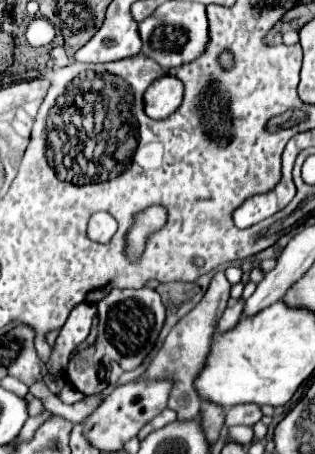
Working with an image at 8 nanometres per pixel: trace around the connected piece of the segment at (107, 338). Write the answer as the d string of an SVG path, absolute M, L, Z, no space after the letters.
M112 289L100 303L98 303L98 339L96 345L72 355L66 377L68 381L84 395L102 393L108 387L110 377L110 359L120 363L124 371L134 371L142 365L142 361L152 351L158 333L162 331L166 311L160 301L160 295L154 289Z

